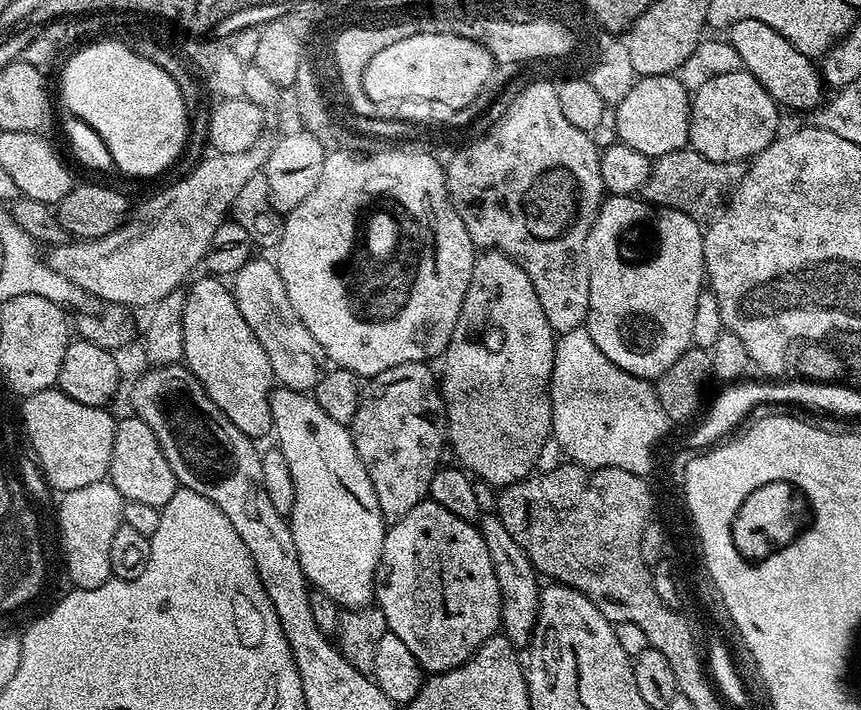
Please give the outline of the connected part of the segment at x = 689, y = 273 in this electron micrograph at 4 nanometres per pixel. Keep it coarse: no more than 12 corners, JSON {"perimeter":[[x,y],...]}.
{"perimeter":[[605,199],[586,329],[649,382],[693,347],[704,232]]}

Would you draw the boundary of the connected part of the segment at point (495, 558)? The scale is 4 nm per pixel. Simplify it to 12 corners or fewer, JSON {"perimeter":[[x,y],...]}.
{"perimeter":[[494,512],[478,527],[498,578],[501,627],[518,648],[539,616],[536,571]]}

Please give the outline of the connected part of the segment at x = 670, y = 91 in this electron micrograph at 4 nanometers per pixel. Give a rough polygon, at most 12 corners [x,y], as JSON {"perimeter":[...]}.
{"perimeter":[[641,76],[615,105],[619,143],[655,158],[689,147],[690,88]]}

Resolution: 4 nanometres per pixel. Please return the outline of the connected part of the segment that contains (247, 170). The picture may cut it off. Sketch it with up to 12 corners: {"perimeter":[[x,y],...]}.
{"perimeter":[[265,149],[208,154],[110,234],[51,245],[87,295],[151,307],[229,219]]}

